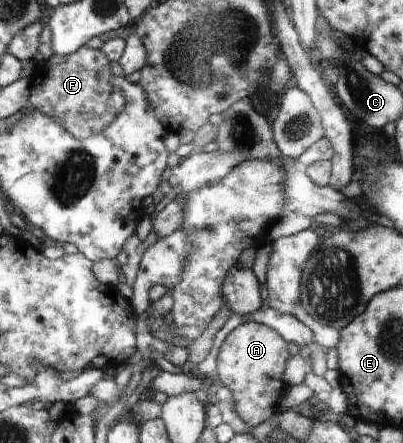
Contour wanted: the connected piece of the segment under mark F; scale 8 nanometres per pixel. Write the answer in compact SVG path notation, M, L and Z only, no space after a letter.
M87 46L66 56L52 54L31 75L29 106L51 115L51 119L59 119L77 139L87 139L93 131L103 131L126 104L123 92L112 82L114 75L109 62L103 50Z

